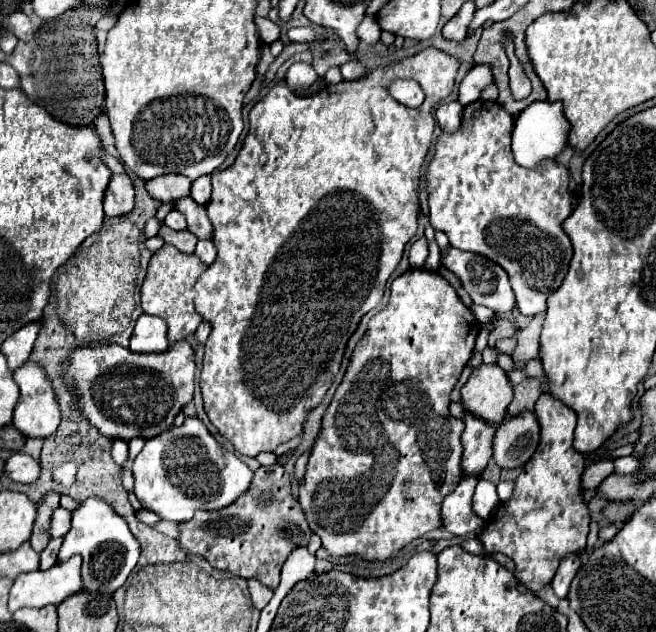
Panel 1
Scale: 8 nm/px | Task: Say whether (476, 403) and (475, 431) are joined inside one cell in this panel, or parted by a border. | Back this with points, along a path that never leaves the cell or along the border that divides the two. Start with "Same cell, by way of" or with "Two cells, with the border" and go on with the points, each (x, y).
Two cells, with the border (465, 411), (475, 414), (478, 418), (481, 418), (486, 422), (493, 422), (498, 424)

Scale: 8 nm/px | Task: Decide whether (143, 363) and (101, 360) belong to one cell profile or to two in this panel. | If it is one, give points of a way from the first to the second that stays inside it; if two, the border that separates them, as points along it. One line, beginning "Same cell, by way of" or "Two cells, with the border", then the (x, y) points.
Same cell, by way of (105, 369)

